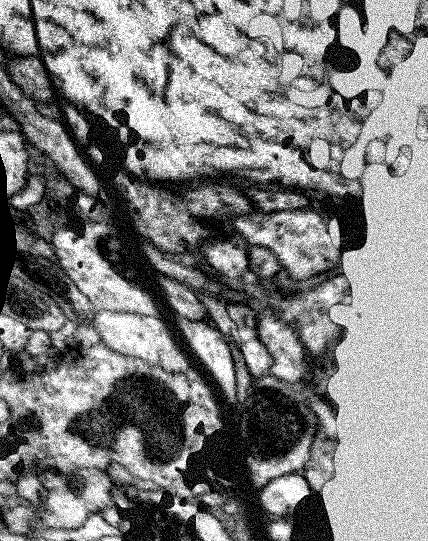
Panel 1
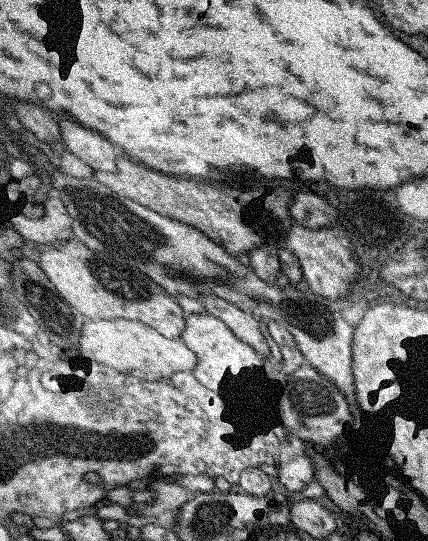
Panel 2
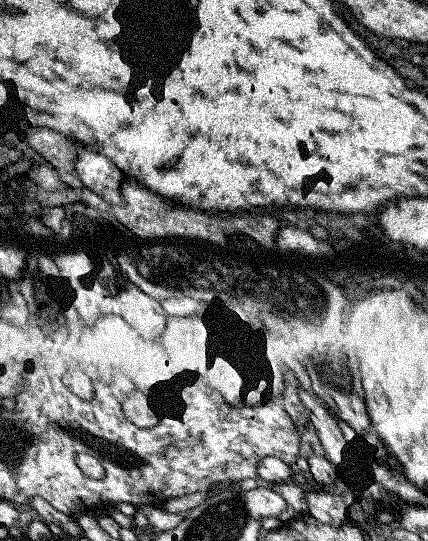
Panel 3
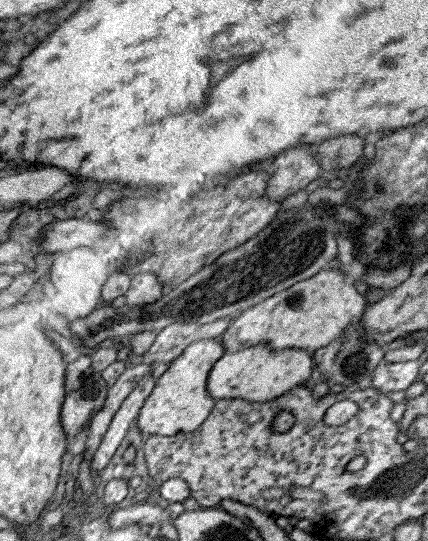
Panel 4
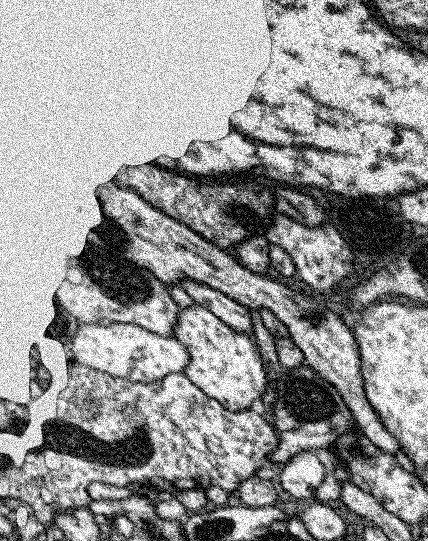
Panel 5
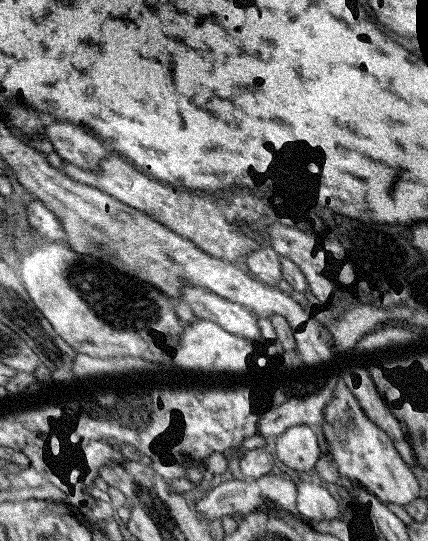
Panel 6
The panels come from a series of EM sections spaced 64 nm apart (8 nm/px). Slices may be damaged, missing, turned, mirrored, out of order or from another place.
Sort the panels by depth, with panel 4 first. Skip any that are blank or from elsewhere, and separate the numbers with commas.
4, 3, 2, 5, 6, 1

